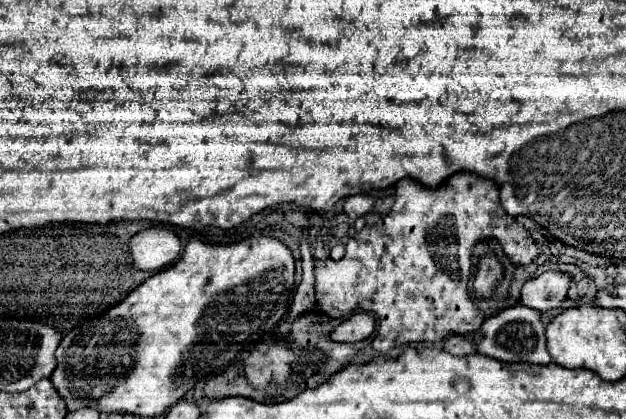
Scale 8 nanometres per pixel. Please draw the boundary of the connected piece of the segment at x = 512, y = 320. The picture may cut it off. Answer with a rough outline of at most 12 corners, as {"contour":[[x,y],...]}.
{"contour":[[520,303],[484,319],[474,353],[552,361],[540,313]]}

